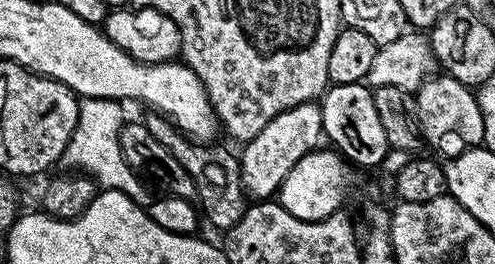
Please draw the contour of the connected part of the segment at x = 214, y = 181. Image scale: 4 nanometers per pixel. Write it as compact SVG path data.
M157 114L148 116L145 120L148 130L157 142L171 152L196 184L197 202L204 219L206 216L208 222L221 232L237 224L247 205L247 196L241 185L240 159L221 146L213 146L217 144L202 144L188 138L169 119Z

